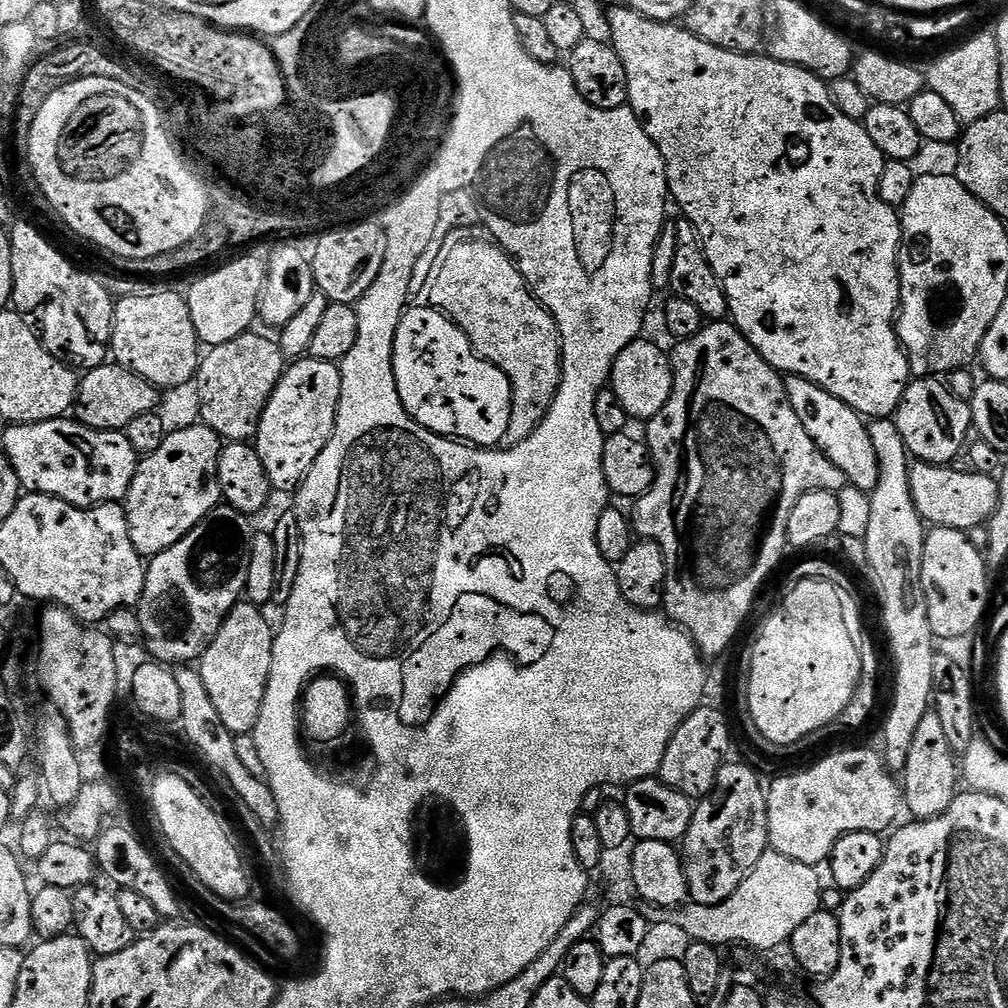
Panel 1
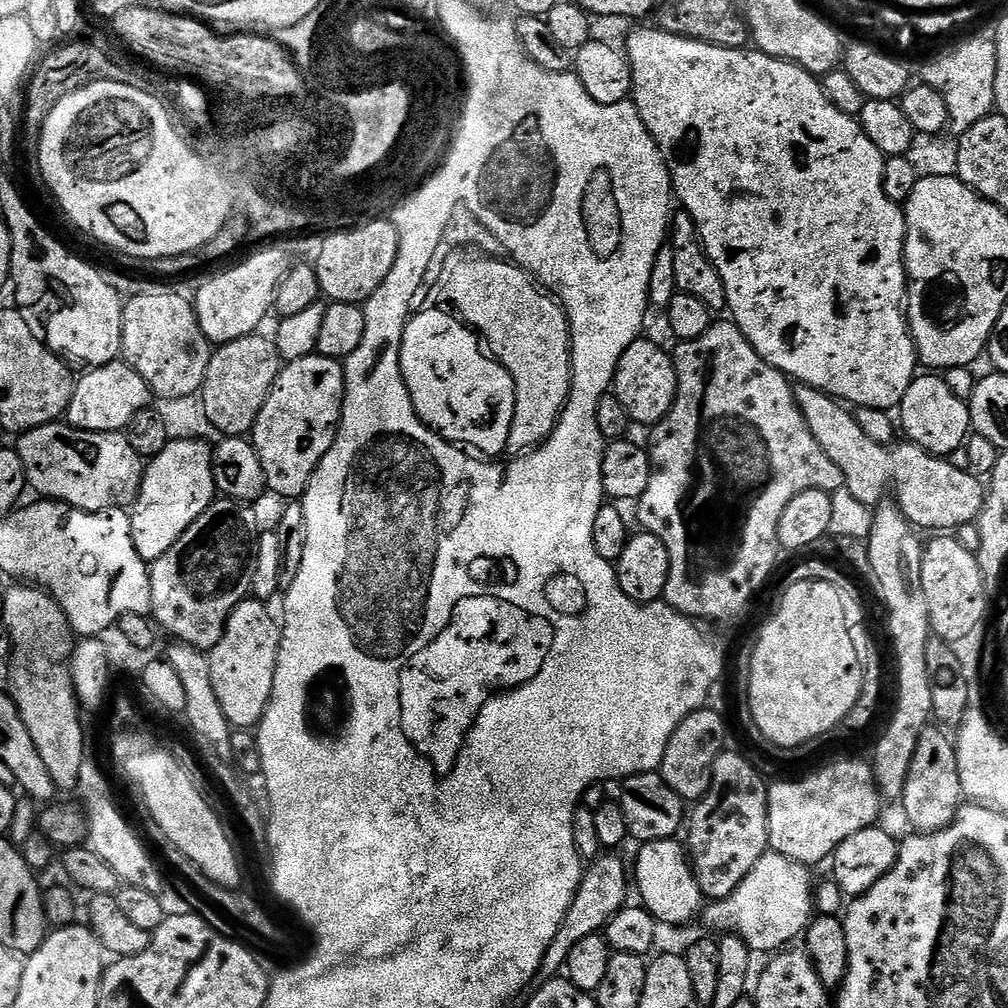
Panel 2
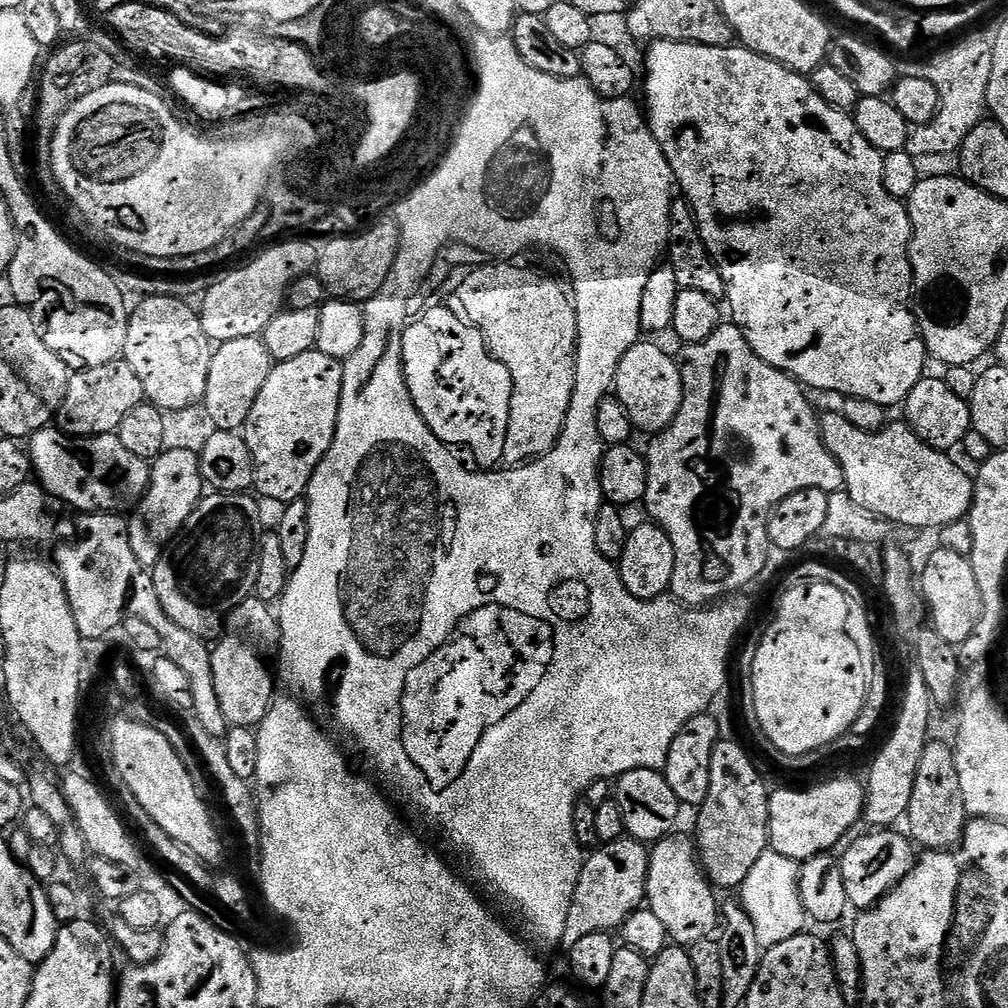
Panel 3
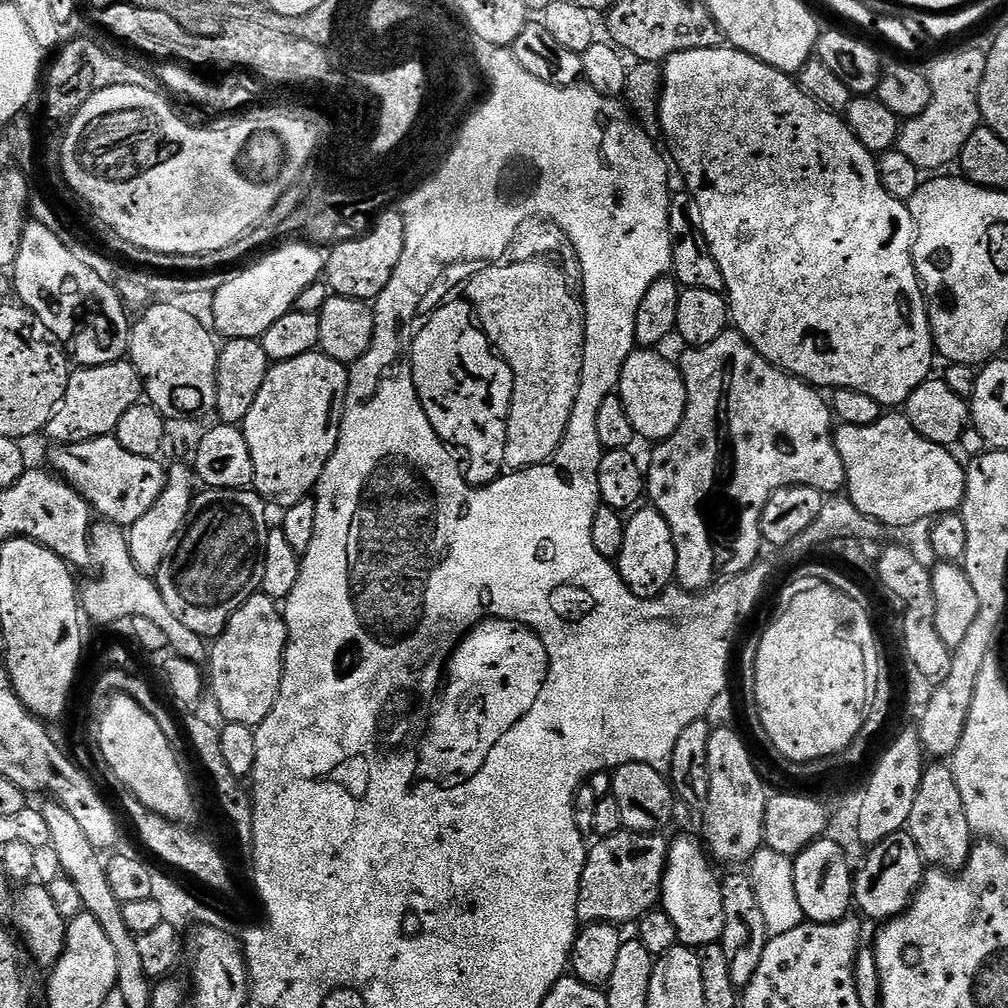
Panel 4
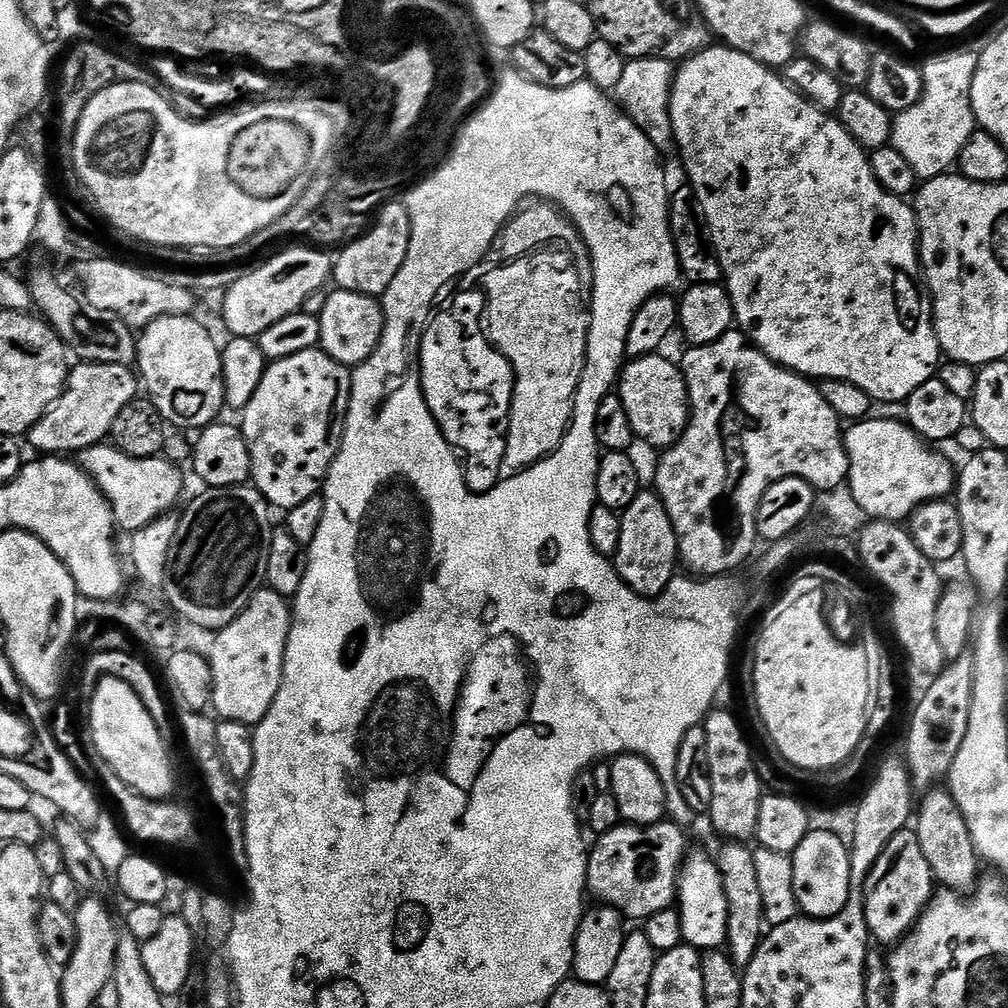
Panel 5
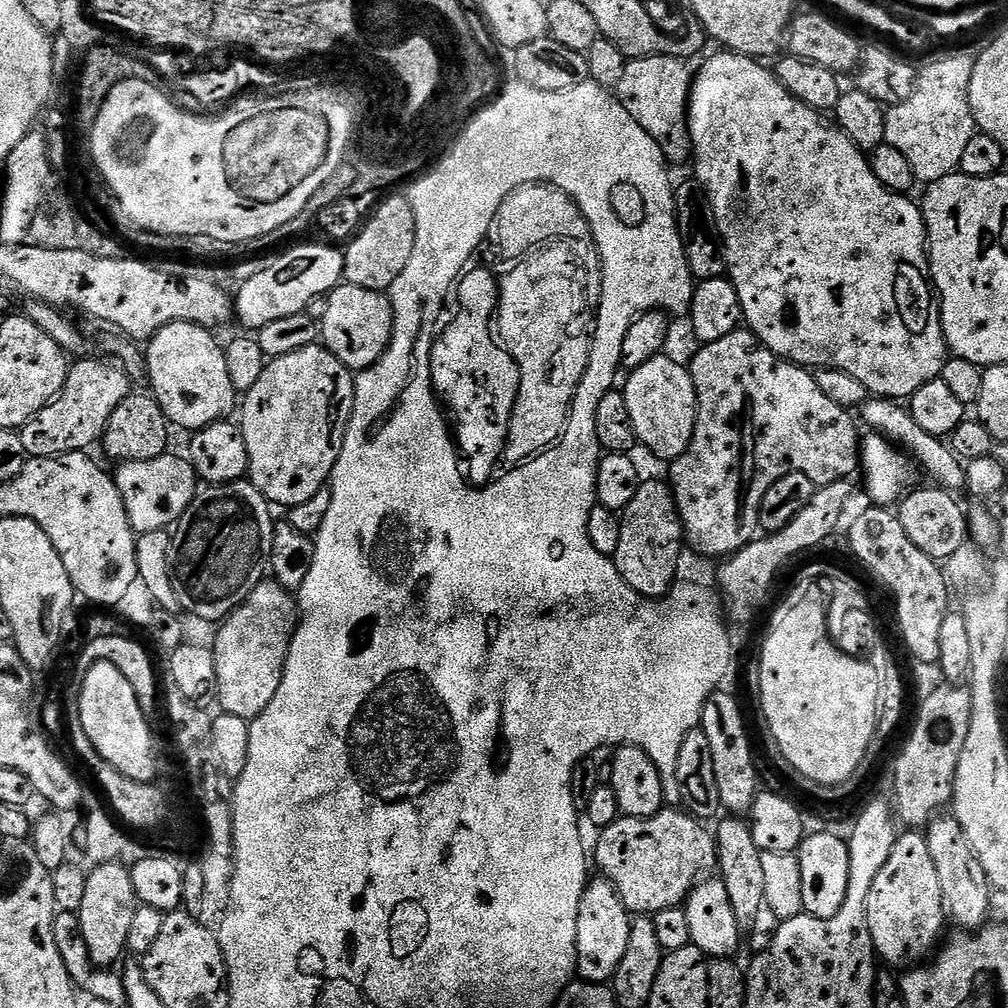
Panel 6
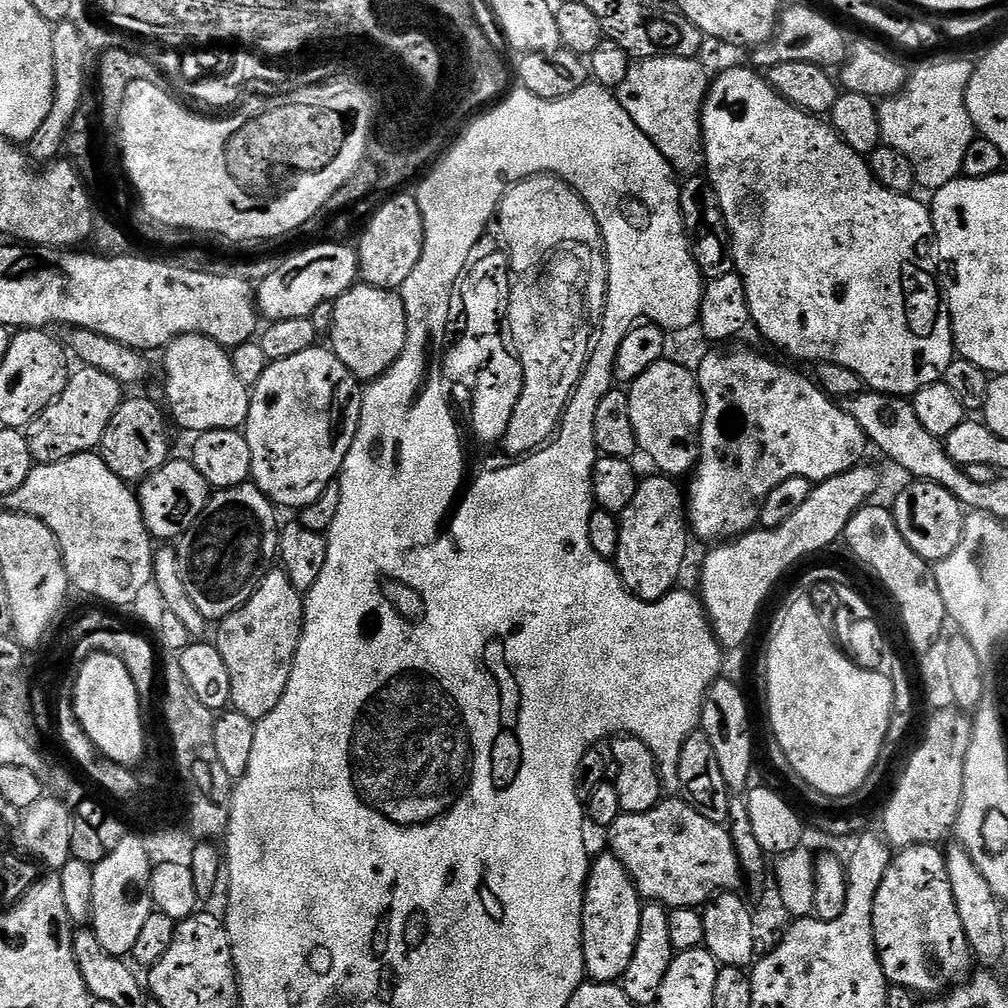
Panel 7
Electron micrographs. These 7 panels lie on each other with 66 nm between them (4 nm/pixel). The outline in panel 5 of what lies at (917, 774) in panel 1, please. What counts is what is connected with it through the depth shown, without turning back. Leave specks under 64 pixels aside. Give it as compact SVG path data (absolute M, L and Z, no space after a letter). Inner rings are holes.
M937 786L925 796L928 797L921 804L919 801L918 811L914 816L914 831L922 845L922 854L926 854L926 862L930 862L935 883L950 892L971 893L981 875L982 861L976 855L966 818L962 818L962 810L958 810L958 802L947 787Z

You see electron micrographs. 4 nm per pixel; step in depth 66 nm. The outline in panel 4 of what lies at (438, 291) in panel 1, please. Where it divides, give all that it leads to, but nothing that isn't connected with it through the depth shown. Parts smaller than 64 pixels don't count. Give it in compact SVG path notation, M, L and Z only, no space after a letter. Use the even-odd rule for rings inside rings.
M529 260L520 268L512 263L496 266L496 272L484 272L472 284L472 300L477 312L474 315L493 349L510 366L514 382L512 405L508 415L508 437L504 451L504 468L519 470L546 464L560 449L560 443L570 422L574 402L580 389L580 375L584 365L584 317L581 303L564 288L556 272L543 272L536 260Z

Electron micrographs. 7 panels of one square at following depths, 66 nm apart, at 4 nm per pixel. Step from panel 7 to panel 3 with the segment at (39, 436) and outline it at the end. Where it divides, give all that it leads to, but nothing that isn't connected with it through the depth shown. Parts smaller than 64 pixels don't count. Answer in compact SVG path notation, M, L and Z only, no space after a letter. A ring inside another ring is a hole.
M123 358L106 366L85 367L80 371L84 372L73 371L69 375L66 398L58 413L59 431L67 432L69 436L106 436L115 433L126 414L145 403L142 378L134 374L128 361Z

